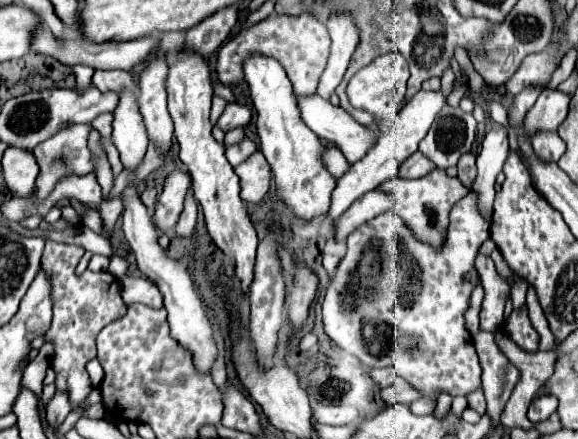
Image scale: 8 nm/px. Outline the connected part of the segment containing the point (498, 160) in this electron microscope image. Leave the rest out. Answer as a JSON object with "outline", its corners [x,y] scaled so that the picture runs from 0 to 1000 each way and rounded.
{"outline":[[[843,303],[836,317],[832,349],[825,353],[825,408],[815,431],[829,440],[829,481],[839,490],[853,472],[856,453],[856,403],[884,349],[881,303]]]}

